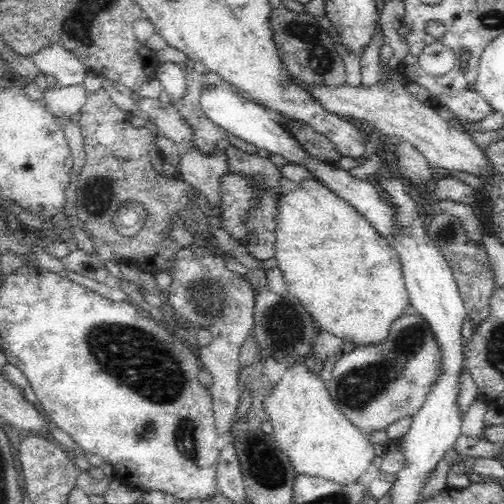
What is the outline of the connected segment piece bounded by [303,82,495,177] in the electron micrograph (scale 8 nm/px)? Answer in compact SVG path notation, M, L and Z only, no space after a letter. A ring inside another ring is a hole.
M378 82L374 88L352 88L352 86L305 86L306 91L334 115L350 116L368 120L384 137L396 138L398 141L408 142L414 146L428 160L428 163L440 174L452 171L466 172L472 176L487 177L493 172L490 161L486 161L480 146L475 144L472 136L464 130L460 131L453 124L444 120L436 107L417 100L405 85L384 84Z

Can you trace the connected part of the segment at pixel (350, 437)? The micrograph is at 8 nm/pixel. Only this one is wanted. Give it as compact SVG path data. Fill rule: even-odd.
M294 364L286 370L284 378L272 387L270 394L263 400L263 409L269 416L272 423L273 432L271 437L294 467L296 474L308 475L324 478L340 486L358 483L362 474L368 470L377 459L374 454L374 446L370 439L359 432L359 428L354 426L333 404L333 398L326 390L326 382L314 376L304 364Z

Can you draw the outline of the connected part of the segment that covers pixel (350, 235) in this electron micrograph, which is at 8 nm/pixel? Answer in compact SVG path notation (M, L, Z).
M307 180L294 184L292 193L284 193L276 204L274 253L288 291L314 317L318 330L332 333L356 347L379 345L388 338L392 323L411 305L403 279L399 254L386 237L382 237L353 206L338 198L322 182Z

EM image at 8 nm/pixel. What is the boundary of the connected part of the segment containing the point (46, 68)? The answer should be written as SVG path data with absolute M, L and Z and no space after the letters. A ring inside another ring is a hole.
M50 44L31 56L34 65L44 77L56 79L54 88L80 86L87 77L83 61L59 44Z

